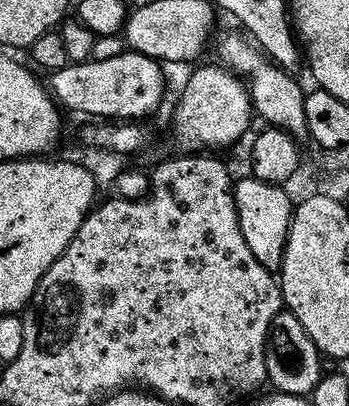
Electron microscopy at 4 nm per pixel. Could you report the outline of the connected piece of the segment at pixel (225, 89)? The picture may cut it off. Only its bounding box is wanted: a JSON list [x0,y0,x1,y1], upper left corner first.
[172,65,254,152]

